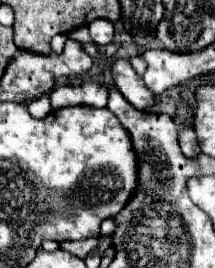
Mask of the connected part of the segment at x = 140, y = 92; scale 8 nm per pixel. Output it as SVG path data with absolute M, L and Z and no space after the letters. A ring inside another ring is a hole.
M115 59L111 65L111 75L113 75L115 87L133 107L147 109L149 105L153 105L155 97L147 91L145 83L139 79L139 75L133 71L127 59Z

